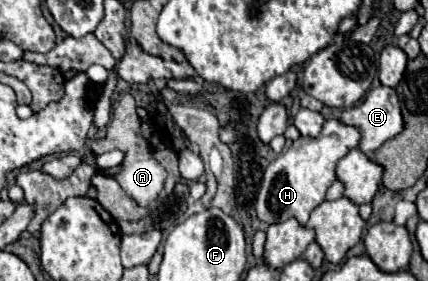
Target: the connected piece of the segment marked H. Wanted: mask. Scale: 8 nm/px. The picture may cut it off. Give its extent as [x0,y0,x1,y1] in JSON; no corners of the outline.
[255,120,361,226]

